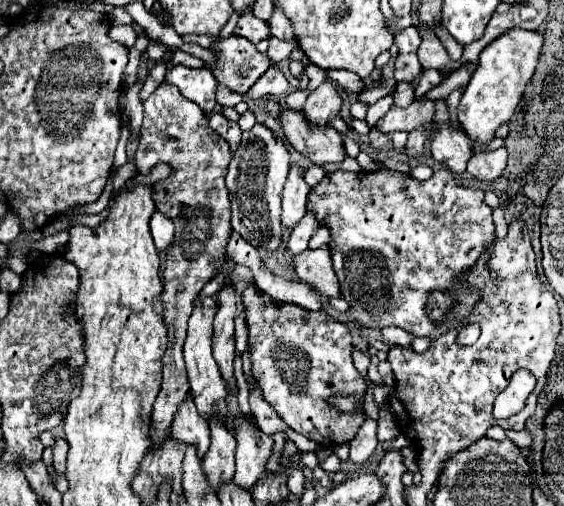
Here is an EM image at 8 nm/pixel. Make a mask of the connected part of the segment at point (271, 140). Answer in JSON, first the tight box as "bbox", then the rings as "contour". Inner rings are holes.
{"bbox":[226,124,290,250],"contour":[[[254,124],[250,132],[242,134],[238,150],[232,154],[232,162],[226,174],[226,188],[230,192],[232,210],[232,230],[236,230],[246,242],[256,248],[278,250],[282,244],[282,224],[280,224],[280,202],[282,188],[290,170],[290,154],[282,140],[276,140],[270,128],[264,124]]]}

